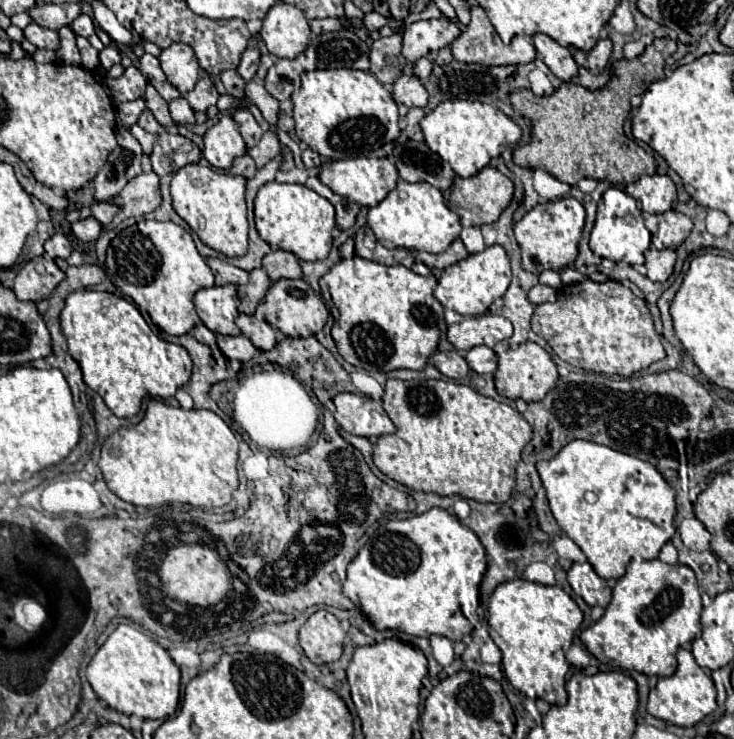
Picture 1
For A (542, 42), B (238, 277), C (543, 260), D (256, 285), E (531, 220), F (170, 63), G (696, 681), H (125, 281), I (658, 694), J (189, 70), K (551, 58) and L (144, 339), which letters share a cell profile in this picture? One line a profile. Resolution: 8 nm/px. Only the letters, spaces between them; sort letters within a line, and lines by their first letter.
A K
B
C E
D
F J
G I
H
L

